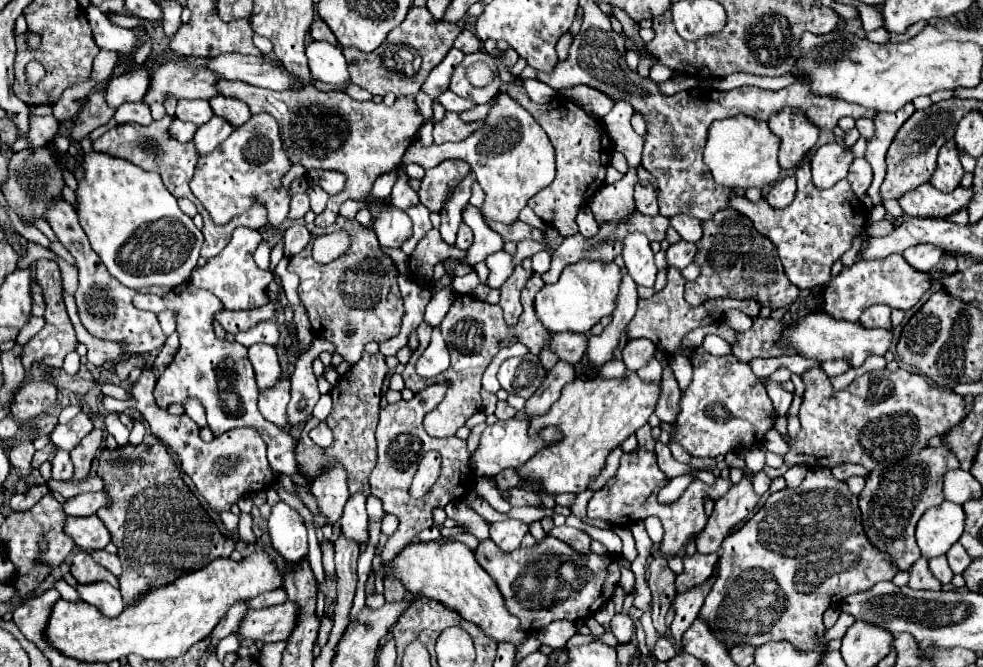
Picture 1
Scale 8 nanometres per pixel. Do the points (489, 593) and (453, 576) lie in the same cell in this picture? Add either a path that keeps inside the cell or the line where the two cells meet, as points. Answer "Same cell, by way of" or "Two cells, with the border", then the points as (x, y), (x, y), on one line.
Same cell, by way of (471, 584)

